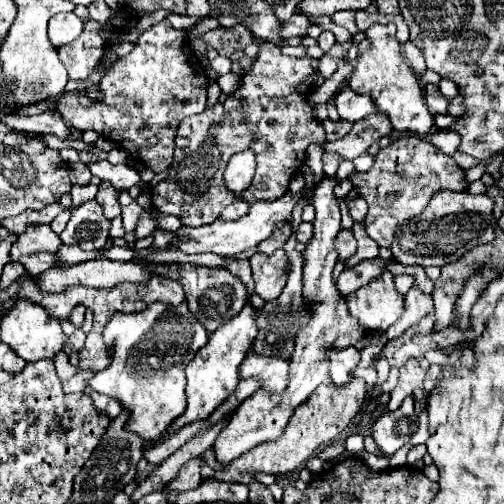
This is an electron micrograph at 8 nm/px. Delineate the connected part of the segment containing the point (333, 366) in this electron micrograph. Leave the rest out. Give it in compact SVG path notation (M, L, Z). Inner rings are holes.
M346 347L330 357L330 379L336 387L344 387L350 381L350 373L360 361L360 351L356 347Z

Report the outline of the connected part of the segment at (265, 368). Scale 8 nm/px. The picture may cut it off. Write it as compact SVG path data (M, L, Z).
M250 353L240 365L240 379L262 379L262 387L268 391L284 391L288 383L288 359L280 359L278 355L258 355Z

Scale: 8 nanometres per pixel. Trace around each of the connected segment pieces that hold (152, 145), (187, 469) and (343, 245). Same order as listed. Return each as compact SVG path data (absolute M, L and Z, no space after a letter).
M162 21L144 31L128 57L118 59L100 79L104 101L94 103L86 95L72 91L60 97L58 111L76 129L92 129L110 137L132 157L144 161L154 173L162 173L172 163L174 137L180 121L206 109L208 77L194 51L186 47L186 33Z
M196 457L196 459L190 459L190 461L180 469L178 477L176 477L172 483L166 485L164 493L174 491L174 489L176 489L176 491L190 491L190 489L198 489L202 481L204 481L204 477L202 477L202 473L200 473L200 459Z
M342 229L340 231L340 235L336 239L336 251L338 251L338 259L342 259L342 261L354 255L354 251L356 251L356 239L354 239L354 235L352 235L350 229Z

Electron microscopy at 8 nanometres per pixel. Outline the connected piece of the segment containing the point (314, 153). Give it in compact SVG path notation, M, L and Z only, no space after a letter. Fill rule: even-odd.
M310 145L308 153L306 153L306 163L310 165L312 173L314 173L314 185L320 183L324 179L324 171L322 171L322 147L320 145Z

